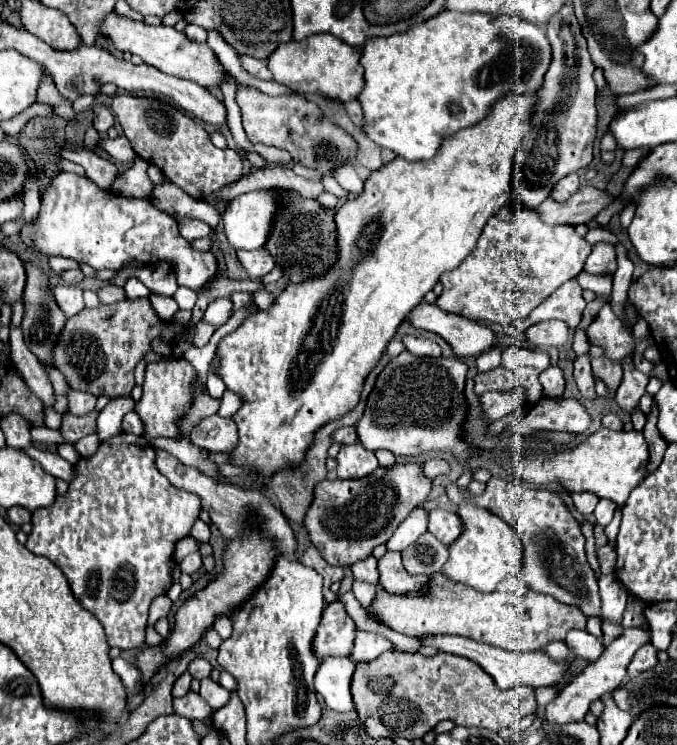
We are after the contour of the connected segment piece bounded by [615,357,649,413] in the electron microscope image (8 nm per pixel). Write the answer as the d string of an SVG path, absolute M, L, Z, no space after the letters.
M627 357L627 361L623 361L623 381L615 395L615 401L619 403L619 407L627 413L633 413L639 405L639 399L645 393L647 383L649 383L649 377L645 373L635 371L631 357Z

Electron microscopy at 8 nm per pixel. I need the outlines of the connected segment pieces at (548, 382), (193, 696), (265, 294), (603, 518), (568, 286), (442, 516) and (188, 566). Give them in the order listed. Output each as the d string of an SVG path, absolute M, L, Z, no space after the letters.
M555 365L549 367L545 373L541 373L539 381L541 381L541 385L543 385L545 397L549 397L549 399L557 399L557 397L561 397L563 391L565 391L563 373L561 373L561 369L555 367Z
M189 691L185 697L173 701L173 709L179 715L185 715L189 719L209 719L211 707L205 703L205 699L199 693Z
M259 289L259 291L253 293L253 299L255 299L255 305L257 305L259 309L269 309L269 303L273 303L275 297L273 297L269 291Z
M599 501L597 503L597 507L595 507L595 511L593 511L593 515L595 515L595 523L597 525L601 525L601 527L605 527L605 525L609 525L611 523L611 519L613 519L613 513L615 513L615 509L617 509L617 505L613 503L613 501Z
M571 279L553 292L545 303L541 303L535 311L529 313L527 319L513 321L517 331L529 329L529 325L547 319L563 319L569 329L575 329L581 321L581 311L585 307L583 289L575 279Z
M433 509L433 511L429 511L429 531L433 535L437 535L437 539L443 545L449 547L463 533L463 523L455 511Z
M195 551L195 553L189 553L181 563L179 563L179 567L183 567L183 573L187 573L187 575L193 575L199 567L201 567L201 555L199 555L199 551Z

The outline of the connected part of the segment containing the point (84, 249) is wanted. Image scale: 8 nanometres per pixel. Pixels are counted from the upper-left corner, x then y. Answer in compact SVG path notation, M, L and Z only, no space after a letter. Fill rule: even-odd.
M61 173L55 177L47 191L43 193L41 201L41 211L39 217L33 223L25 223L21 231L21 239L33 249L33 251L43 251L45 255L61 255L69 257L77 263L87 263L93 269L111 269L119 271L125 265L137 261L143 267L165 261L173 267L177 275L177 285L189 287L195 293L201 293L203 287L215 277L217 273L217 259L211 251L201 253L191 247L189 241L185 241L177 229L177 221L167 215L165 211L157 209L149 199L129 199L123 195L117 195L113 191L103 191L95 183L91 183L87 177L77 175L77 173Z

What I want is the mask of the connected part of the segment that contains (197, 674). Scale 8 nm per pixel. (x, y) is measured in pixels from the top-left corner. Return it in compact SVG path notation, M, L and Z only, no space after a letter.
M199 657L199 659L195 659L195 661L191 661L191 665L189 665L189 673L195 677L195 679L207 679L209 675L211 675L211 669L213 669L213 665L207 661L207 659L203 659L203 657Z

